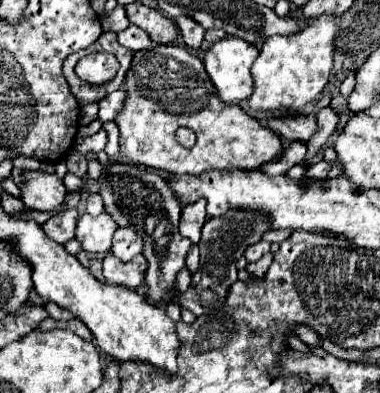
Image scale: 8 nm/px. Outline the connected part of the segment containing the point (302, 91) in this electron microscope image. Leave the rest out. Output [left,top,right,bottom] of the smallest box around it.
[248,17,338,111]

